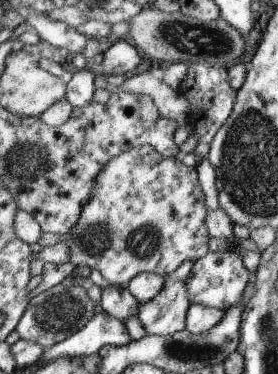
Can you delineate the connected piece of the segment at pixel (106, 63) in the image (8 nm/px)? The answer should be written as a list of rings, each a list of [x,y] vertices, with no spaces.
[[[119,38],[101,54],[101,62],[96,68],[104,75],[131,75],[138,64],[140,64],[140,56],[136,48],[124,38]]]

